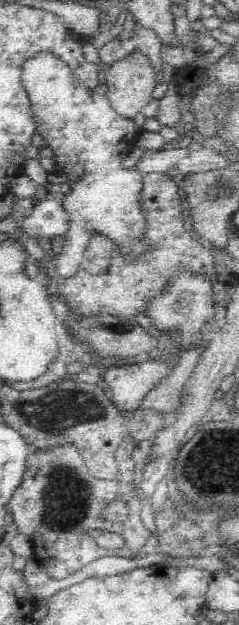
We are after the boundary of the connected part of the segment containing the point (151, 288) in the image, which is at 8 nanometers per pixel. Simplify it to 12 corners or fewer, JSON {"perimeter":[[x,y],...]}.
{"perimeter":[[167,172],[144,174],[153,250],[123,258],[95,234],[55,294],[75,317],[144,314],[170,271],[211,278]]}

